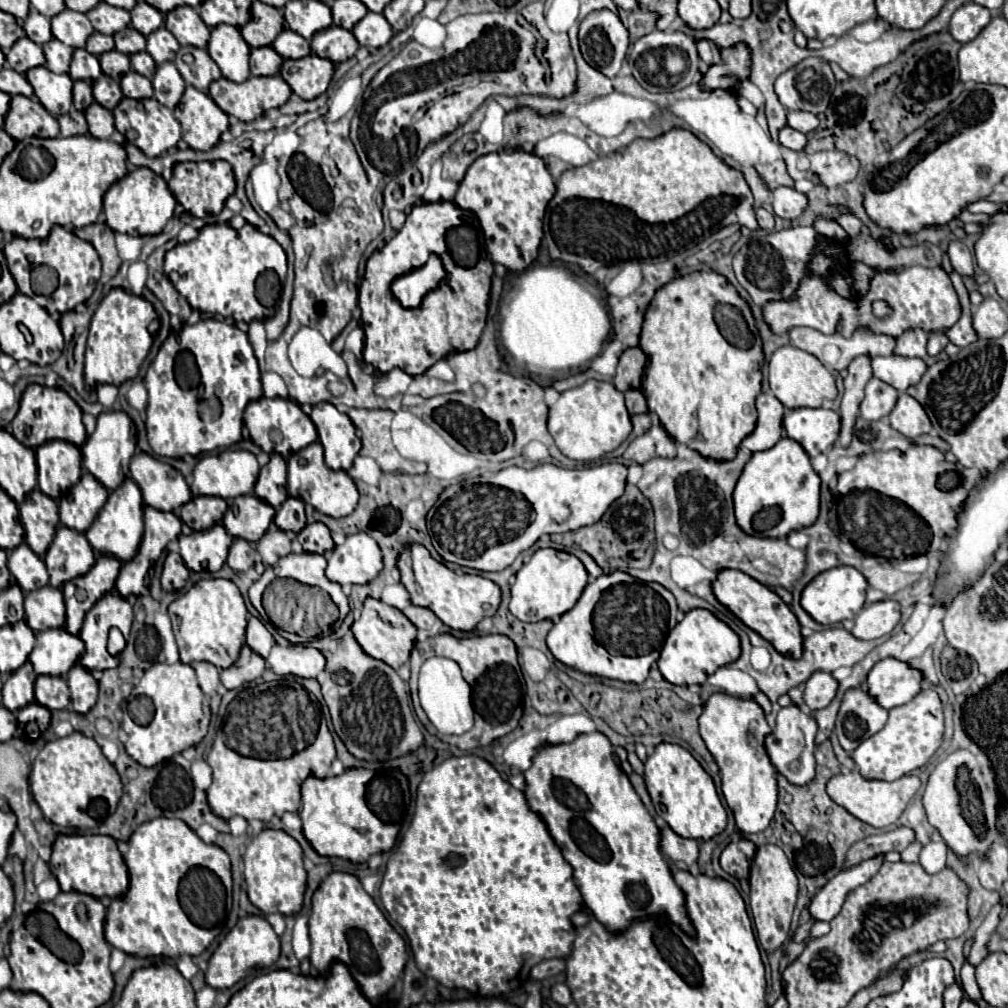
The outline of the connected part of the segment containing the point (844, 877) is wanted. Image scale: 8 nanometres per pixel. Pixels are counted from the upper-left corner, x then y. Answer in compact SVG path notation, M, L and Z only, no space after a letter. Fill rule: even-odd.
M883 854L873 856L869 860L863 860L861 864L845 868L837 876L833 876L813 896L813 900L809 904L811 918L813 920L825 920L825 922L833 920L839 914L839 910L841 910L847 894L853 892L857 886L865 884L867 880L871 880L879 872L881 864L883 864Z

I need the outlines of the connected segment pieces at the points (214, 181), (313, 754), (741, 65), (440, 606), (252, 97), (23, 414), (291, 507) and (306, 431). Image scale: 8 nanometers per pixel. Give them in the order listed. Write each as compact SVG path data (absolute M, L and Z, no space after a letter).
M213 160L213 162L179 162L173 168L173 176L169 180L169 188L173 196L177 198L183 208L197 216L205 218L209 214L217 216L225 204L225 200L235 192L235 176L225 160Z
M324 718L319 724L319 734L313 744L291 756L289 760L263 760L253 756L243 756L225 746L223 738L217 736L213 748L207 756L209 766L213 768L213 784L207 790L209 806L221 818L243 816L245 820L263 820L269 822L271 816L283 816L285 812L299 810L301 804L301 782L309 776L327 776L331 760L335 758L333 736Z
M739 42L729 48L719 50L719 62L709 66L701 76L701 90L725 90L733 96L739 94L737 84L749 80L751 74L751 50L747 44Z
M407 544L397 556L397 568L401 572L401 584L411 594L411 602L433 610L435 616L453 630L473 630L479 620L483 620L485 616L493 616L493 612L499 608L501 592L495 582L477 574L455 574L445 564L437 562L423 544Z
M249 76L241 84L235 84L235 82L227 80L227 78L219 78L219 80L211 82L207 94L215 100L215 104L225 114L235 116L235 118L239 118L243 122L249 122L249 120L255 120L257 116L261 116L265 110L283 106L291 96L291 88L287 86L287 82L283 82L281 76Z
M29 384L21 396L19 402L19 412L13 420L17 420L17 428L15 430L25 430L25 444L29 448L37 448L43 442L49 440L67 440L75 446L81 446L87 438L85 426L81 422L81 408L77 406L77 402L61 388L47 388L41 384Z
M289 496L283 506L277 510L275 514L275 524L285 530L285 532L295 532L299 534L299 530L303 530L305 522L305 510L303 510L303 500Z
M257 398L253 402L249 402L249 406L245 408L243 414L243 422L251 432L251 440L261 446L265 452L273 454L279 452L283 458L289 458L295 450L301 450L303 446L309 446L311 442L315 442L317 436L317 428L311 422L311 418L301 410L301 406L289 398Z

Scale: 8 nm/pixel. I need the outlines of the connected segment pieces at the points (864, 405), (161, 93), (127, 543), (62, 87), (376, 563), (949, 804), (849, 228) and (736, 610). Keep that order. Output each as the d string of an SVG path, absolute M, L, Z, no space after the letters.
M871 378L865 386L865 398L861 402L861 418L881 420L897 404L897 390L879 378Z
M173 62L159 64L153 74L151 84L153 84L155 98L169 110L173 110L177 106L177 102L185 90L185 82L183 82L183 78L179 78L179 70L175 68Z
M125 478L123 484L109 494L105 506L99 510L95 522L89 526L85 536L87 536L89 544L99 554L111 554L111 556L127 562L127 558L131 558L131 554L135 554L135 546L139 546L141 534L143 534L143 498L141 498L141 490L131 478Z
M37 66L31 68L25 78L29 80L35 96L51 116L61 116L69 112L69 108L73 106L73 80L69 78L69 74L55 74L45 66Z
M351 534L347 536L345 544L335 546L329 554L327 554L327 578L337 582L337 584L367 584L371 582L379 570L383 568L383 558L381 558L381 550L377 546L377 542L369 536L369 534Z
M959 750L959 752L951 754L951 756L947 756L931 772L927 788L925 788L925 794L923 794L923 806L927 810L929 822L939 830L939 834L943 836L947 846L953 848L959 856L967 856L969 852L981 852L983 850L981 848L983 842L979 842L979 838L973 834L971 826L967 824L967 820L961 814L961 802L959 802L959 792L957 792L957 772L967 762L975 762L975 756L971 752L967 752L967 750Z
M841 206L839 208L841 210L841 216L839 216L839 224L843 226L843 230L853 238L853 236L857 236L859 234L859 230L861 230L861 226L859 226L859 218L855 218L855 216L851 216L849 212L847 212L847 208L845 206Z
M721 570L717 580L713 582L713 590L721 604L725 604L737 618L741 618L743 624L747 624L751 630L755 630L767 642L771 642L779 654L787 658L801 658L803 636L801 636L799 620L791 612L791 608L769 586L757 582L755 578L747 576L741 570Z

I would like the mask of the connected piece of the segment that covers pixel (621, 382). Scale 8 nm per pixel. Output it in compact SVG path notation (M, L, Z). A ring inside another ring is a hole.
M639 346L627 348L621 354L621 360L619 360L619 366L617 366L617 374L615 374L615 380L613 380L615 388L621 390L621 392L627 392L631 388L639 388L645 362L647 362L647 356Z

